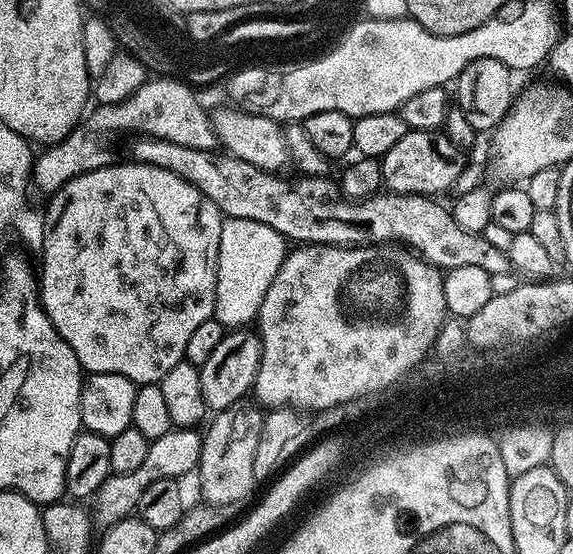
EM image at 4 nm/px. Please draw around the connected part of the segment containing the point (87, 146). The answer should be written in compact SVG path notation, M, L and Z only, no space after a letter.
M157 75L145 80L143 87L139 87L135 95L123 99L123 103L90 108L84 120L58 145L42 148L41 153L36 154L31 174L32 184L38 185L45 195L52 195L62 189L66 181L114 164L113 140L116 137L125 137L128 133L165 139L171 143L179 143L179 147L216 150L217 133L213 130L210 114L207 109L205 113L204 107L197 102L196 95L189 89L192 88L186 82L178 81L174 76Z

